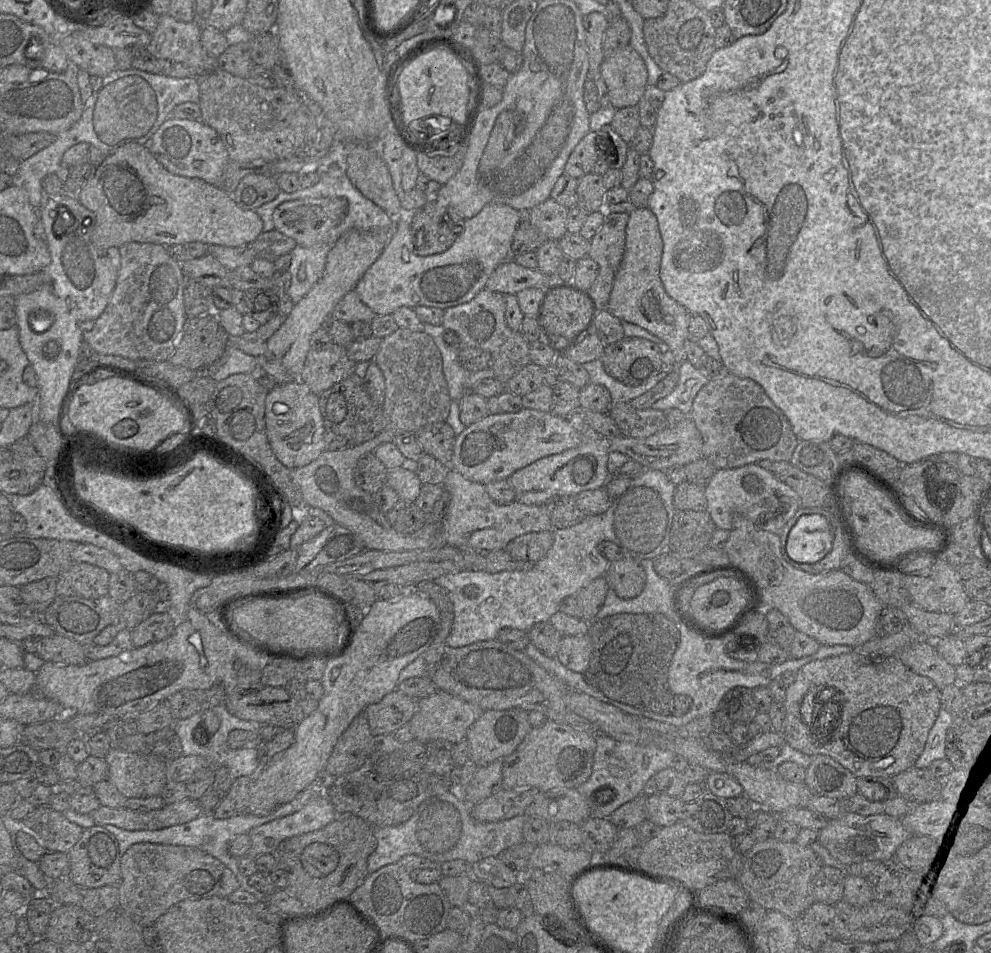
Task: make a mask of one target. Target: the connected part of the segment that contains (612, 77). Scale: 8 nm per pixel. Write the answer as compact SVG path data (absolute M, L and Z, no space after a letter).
M630 46L606 53L600 66L610 106L637 106L644 97L648 72L641 56Z

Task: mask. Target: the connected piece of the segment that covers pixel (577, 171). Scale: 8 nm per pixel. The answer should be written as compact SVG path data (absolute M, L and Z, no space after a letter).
M589 131L576 145L570 154L564 168L564 174L573 178L592 173L597 156L597 132Z

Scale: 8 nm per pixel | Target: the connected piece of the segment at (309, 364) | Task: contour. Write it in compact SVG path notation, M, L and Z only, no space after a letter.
M336 343L325 349L310 349L299 380L319 395L353 373L355 364L348 357L347 347Z

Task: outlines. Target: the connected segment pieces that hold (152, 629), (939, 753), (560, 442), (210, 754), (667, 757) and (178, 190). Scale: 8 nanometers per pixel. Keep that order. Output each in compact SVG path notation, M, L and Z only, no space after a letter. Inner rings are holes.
M162 608L131 630L131 641L134 648L142 647L168 638L174 629L173 619Z
M940 705L940 712L928 733L924 749L914 767L927 769L934 760L945 758L946 735L953 718L954 716L945 712Z
M523 408L517 413L489 414L465 427L456 436L453 470L464 478L483 485L508 479L514 472L547 456L560 454L580 445L581 425L563 419L553 412Z
M224 704L206 707L210 707L220 719L219 729L212 735L204 733L199 734L197 732L197 726L202 726L203 711L199 711L186 719L174 720L172 727L180 739L183 755L202 756L214 767L225 767L232 778L238 778L241 776L253 777L262 767L258 758L256 746L232 749L228 746L227 739L232 730L248 730L259 733L262 725L257 721L243 720L234 716L228 711Z
M601 733L595 735L596 748L593 757L590 777L576 789L591 802L591 817L609 819L610 815L623 804L643 794L645 783L654 775L670 768L675 754L655 745L640 745L635 743L618 742ZM608 786L615 789L615 799L608 805L593 805L593 793L600 787Z
M127 143L115 151L104 152L103 160L92 167L86 184L76 194L80 203L94 212L91 242L98 249L120 248L129 242L153 243L163 246L201 242L207 246L239 247L253 243L263 232L263 222L256 211L241 209L231 194L198 177L170 173L151 151L139 143Z

